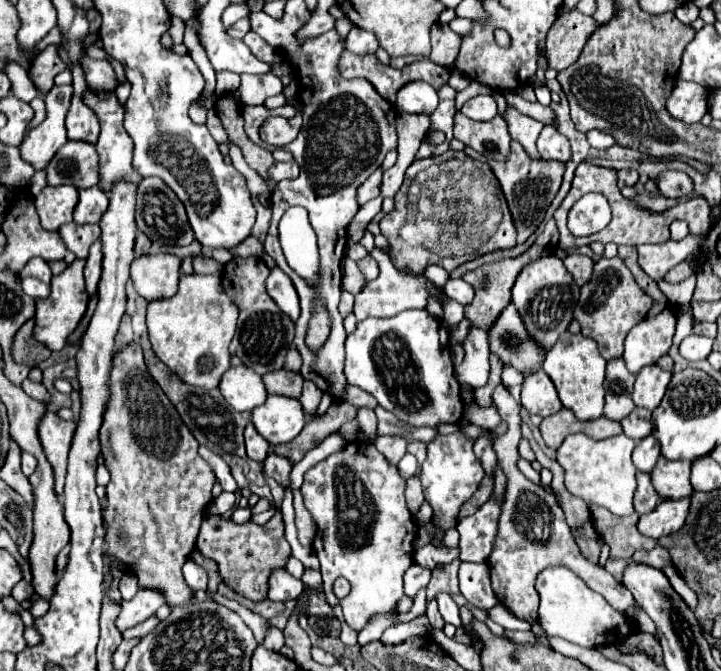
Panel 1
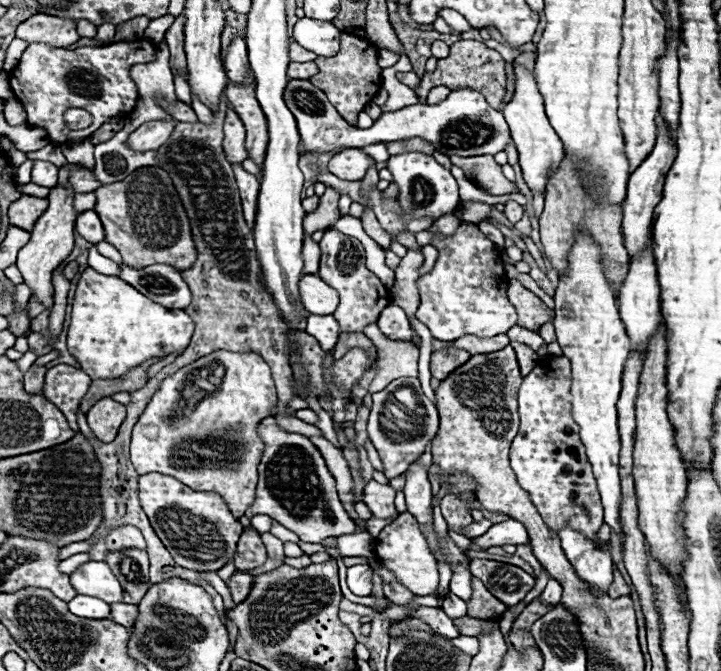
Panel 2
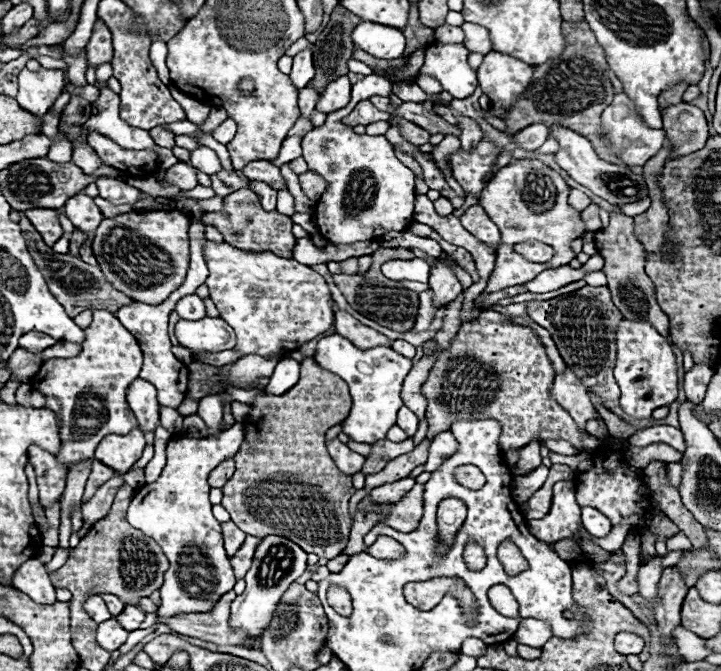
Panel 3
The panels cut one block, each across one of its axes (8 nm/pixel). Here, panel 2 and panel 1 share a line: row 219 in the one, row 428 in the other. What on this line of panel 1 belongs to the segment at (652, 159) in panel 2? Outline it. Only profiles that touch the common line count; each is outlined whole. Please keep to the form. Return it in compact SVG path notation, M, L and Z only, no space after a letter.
M636 408L632 410L624 420L620 420L624 434L636 442L640 442L642 438L646 438L652 432L652 412L646 408Z

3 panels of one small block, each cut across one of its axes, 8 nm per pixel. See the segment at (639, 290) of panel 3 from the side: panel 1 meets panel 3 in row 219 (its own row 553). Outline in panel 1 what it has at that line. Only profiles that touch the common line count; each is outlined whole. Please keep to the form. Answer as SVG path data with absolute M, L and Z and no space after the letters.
M590 506L590 512L596 532L610 546L610 558L630 558L636 550L650 550L656 546L654 538L642 536L636 530L638 522L636 512L622 518L598 506Z

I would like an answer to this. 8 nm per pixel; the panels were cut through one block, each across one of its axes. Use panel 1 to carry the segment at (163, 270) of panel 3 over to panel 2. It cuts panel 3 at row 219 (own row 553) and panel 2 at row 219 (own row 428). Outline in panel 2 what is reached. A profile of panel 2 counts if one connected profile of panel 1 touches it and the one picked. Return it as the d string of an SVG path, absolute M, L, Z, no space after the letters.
M150 166L134 170L134 174L122 182L104 184L94 190L94 194L94 210L98 212L104 226L104 240L120 250L122 262L126 266L140 270L152 264L168 264L180 272L194 266L198 250L190 234L190 222L172 178L162 168Z

